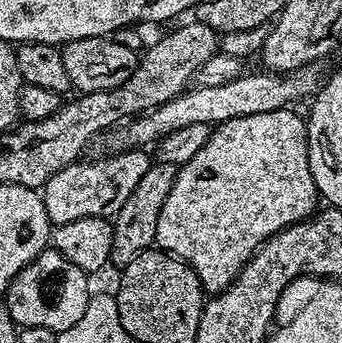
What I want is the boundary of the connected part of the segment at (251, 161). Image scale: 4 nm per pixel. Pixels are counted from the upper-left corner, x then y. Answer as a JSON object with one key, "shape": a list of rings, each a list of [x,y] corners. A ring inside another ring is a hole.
{"shape":[[[286,107],[267,111],[259,115],[243,115],[230,121],[223,122],[210,132],[207,143],[195,159],[191,159],[186,165],[180,166],[177,170],[177,178],[171,187],[171,193],[167,195],[167,203],[163,203],[163,211],[159,211],[159,227],[157,228],[156,248],[172,253],[181,261],[186,261],[195,271],[195,275],[201,280],[201,287],[206,294],[216,295],[224,291],[232,281],[239,275],[239,271],[253,258],[254,253],[271,235],[283,231],[288,225],[296,221],[304,221],[306,217],[312,217],[319,205],[319,194],[315,187],[315,179],[311,175],[309,166],[309,134],[306,122],[297,113],[292,113],[292,108]]]}

